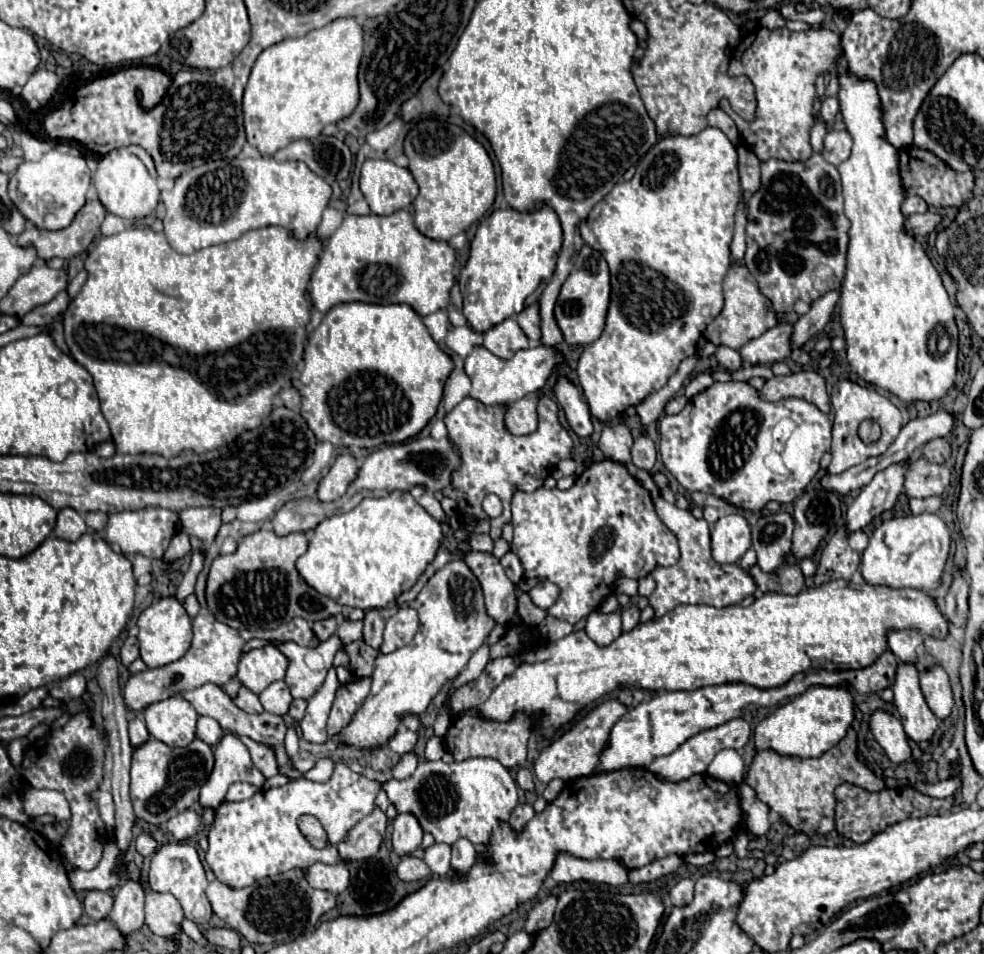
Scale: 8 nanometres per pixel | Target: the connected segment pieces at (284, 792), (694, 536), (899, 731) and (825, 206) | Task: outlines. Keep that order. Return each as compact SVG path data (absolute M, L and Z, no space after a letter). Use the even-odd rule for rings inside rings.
M338 762L332 778L324 784L302 778L280 788L260 790L250 800L222 802L216 808L216 818L208 832L210 848L206 852L206 862L216 878L232 888L244 888L266 876L276 876L292 868L306 870L316 862L338 864L340 858L336 844L344 840L356 822L374 810L374 798L378 792L380 784L376 780L368 780L352 772L344 762ZM304 814L318 818L326 830L326 848L314 848L296 826L296 820Z
M662 496L654 500L656 514L660 520L676 534L680 546L680 560L670 568L656 568L652 578L656 580L656 590L650 594L650 606L654 608L654 618L662 618L678 604L710 604L724 608L730 604L740 604L746 596L752 596L756 590L754 580L736 564L716 564L710 554L710 528L706 520L696 520L690 512L668 504Z
M874 712L870 718L870 730L876 742L884 748L884 752L894 764L902 764L910 760L912 748L908 744L908 736L898 718L886 712Z
M812 154L808 160L804 162L784 162L784 160L766 160L762 162L762 186L758 192L752 194L752 198L748 200L748 224L746 224L746 256L744 256L744 264L750 270L750 274L756 278L760 290L764 296L770 298L770 302L776 308L778 318L782 320L782 314L792 310L796 300L804 300L806 304L812 304L814 300L818 300L820 296L824 296L830 290L838 290L844 278L844 266L846 266L846 246L848 246L848 218L844 216L844 200L842 200L842 186L840 186L840 174L836 170L836 166L828 164L822 154Z

